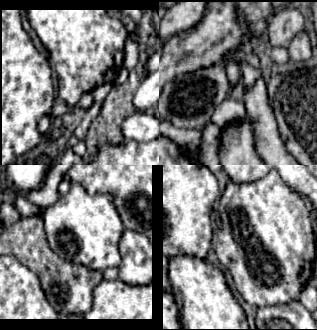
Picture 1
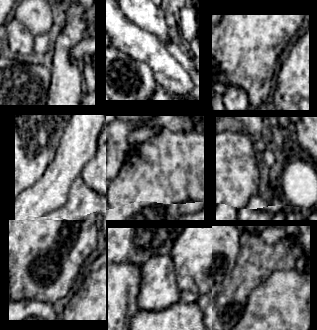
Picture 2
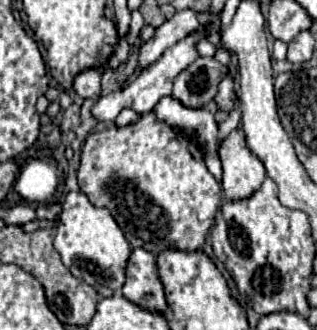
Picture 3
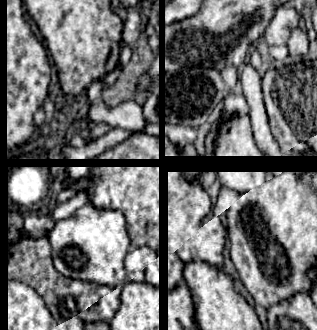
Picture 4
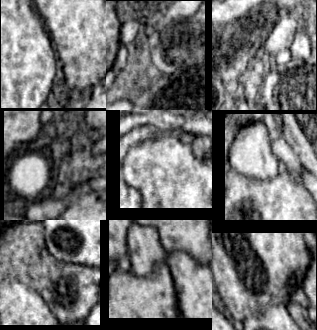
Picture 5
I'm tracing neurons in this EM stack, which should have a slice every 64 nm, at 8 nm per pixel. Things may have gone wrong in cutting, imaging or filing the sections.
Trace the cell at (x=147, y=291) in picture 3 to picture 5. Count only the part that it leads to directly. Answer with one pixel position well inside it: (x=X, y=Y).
(x=144, y=241)

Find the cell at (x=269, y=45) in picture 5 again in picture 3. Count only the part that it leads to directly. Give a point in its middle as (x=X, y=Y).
(x=287, y=18)

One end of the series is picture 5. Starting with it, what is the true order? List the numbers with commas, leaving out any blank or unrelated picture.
5, 4, 1, 2, 3

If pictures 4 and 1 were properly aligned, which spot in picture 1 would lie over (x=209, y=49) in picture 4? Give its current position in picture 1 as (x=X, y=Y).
(x=211, y=54)

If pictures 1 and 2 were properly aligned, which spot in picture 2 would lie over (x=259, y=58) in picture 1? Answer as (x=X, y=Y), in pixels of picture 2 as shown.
(x=61, y=49)

